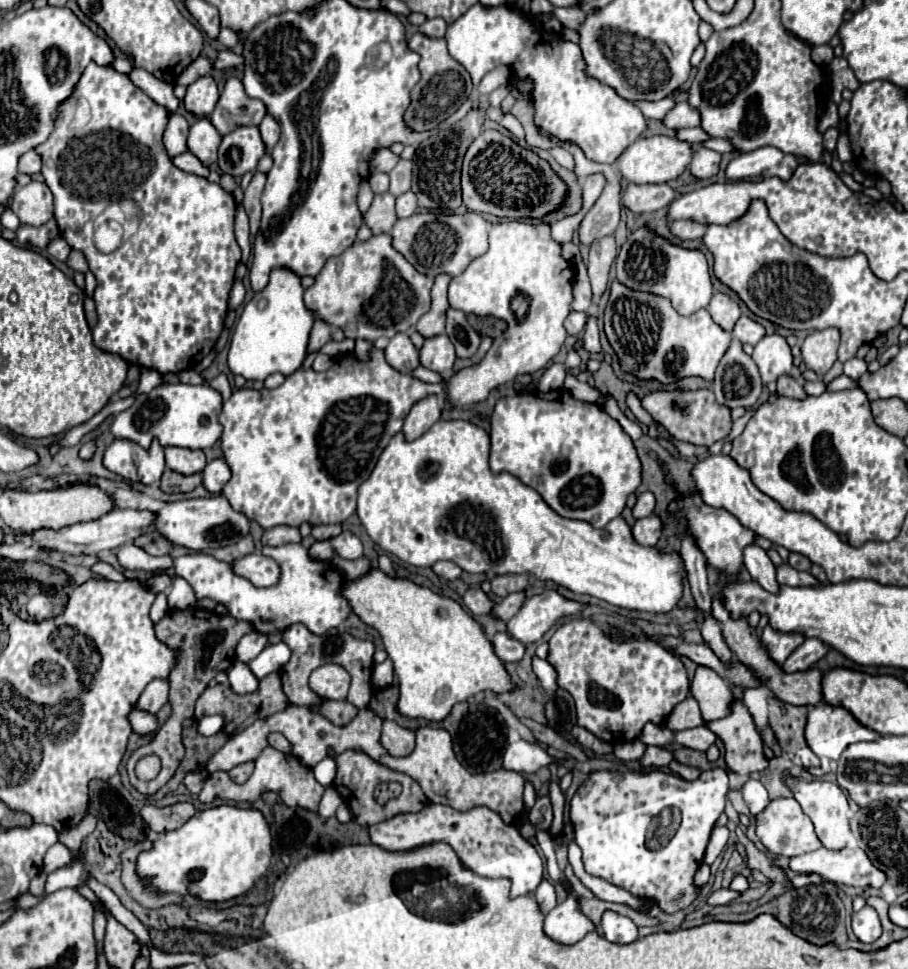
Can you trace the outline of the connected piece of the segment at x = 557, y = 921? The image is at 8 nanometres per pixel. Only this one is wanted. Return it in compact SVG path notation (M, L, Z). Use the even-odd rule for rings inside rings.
M573 891L568 893L564 903L558 903L544 919L546 935L564 945L572 945L580 941L588 931L594 929L596 929L594 923L582 913Z

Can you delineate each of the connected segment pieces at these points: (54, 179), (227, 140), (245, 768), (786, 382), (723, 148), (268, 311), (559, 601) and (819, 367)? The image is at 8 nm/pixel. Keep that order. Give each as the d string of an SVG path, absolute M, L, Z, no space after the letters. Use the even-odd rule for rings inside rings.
M90 63L84 69L84 73L82 73L82 77L80 77L80 81L76 85L74 95L60 105L54 133L50 135L50 139L46 143L42 143L40 147L36 147L36 151L42 155L42 175L44 175L46 185L50 187L50 191L54 195L54 217L56 217L60 235L66 239L66 243L70 247L80 249L86 255L90 271L94 273L94 277L98 281L96 291L94 291L98 325L92 329L96 347L102 349L102 351L106 351L106 353L116 353L116 355L124 357L128 363L142 365L144 369L156 369L160 373L168 373L168 371L180 373L184 369L196 367L212 351L212 347L214 347L214 343L216 343L216 339L218 339L218 335L220 335L220 331L224 327L224 319L226 319L226 311L228 311L228 293L232 289L234 271L236 271L236 265L240 263L242 251L240 251L240 245L236 243L236 237L234 237L234 211L236 211L236 203L234 203L232 193L224 191L218 183L210 183L204 177L198 177L194 173L186 173L186 171L182 171L182 169L178 169L178 167L172 165L172 161L166 155L164 145L162 145L162 133L164 133L166 123L168 123L168 111L162 105L154 103L142 89L138 89L130 81L128 75L116 73L112 67L100 67L100 65ZM120 199L136 199L138 201L138 205L142 209L140 227L116 251L102 253L94 245L94 231L92 231L92 227L94 227L94 215L98 215L98 207L104 207L104 201L120 201Z
M238 127L222 137L218 167L232 177L242 177L256 169L256 163L264 153L266 149L258 127Z
M246 763L246 765L236 765L232 771L230 771L230 779L234 783L244 783L252 773L252 763Z
M790 375L778 377L776 387L778 387L778 395L786 395L786 397L794 397L794 399L804 399L806 397L802 385L794 377L790 377Z
M708 139L708 141L700 143L700 145L708 147L708 149L714 149L714 151L718 151L718 153L726 153L726 151L734 151L734 147L730 145L730 141L726 141L726 139Z
M272 269L268 285L246 303L236 323L228 351L228 367L234 375L242 375L248 381L264 381L272 373L290 375L300 369L308 355L308 339L314 325L314 313L306 309L302 293L300 277L292 269Z
M546 589L540 595L528 597L520 611L508 621L508 633L522 641L534 643L560 619L582 613L588 605L562 597L556 589Z
M834 327L812 331L804 343L802 343L802 359L808 369L816 371L816 375L822 379L834 361L838 359L838 345L840 345L840 331Z

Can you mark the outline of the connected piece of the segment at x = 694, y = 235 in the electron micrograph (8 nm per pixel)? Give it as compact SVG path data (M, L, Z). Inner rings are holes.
M674 221L672 233L678 235L680 239L698 239L702 237L702 233L706 233L706 225L698 221Z

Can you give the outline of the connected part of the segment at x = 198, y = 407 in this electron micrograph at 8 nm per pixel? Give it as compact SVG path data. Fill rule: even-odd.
M208 383L202 385L158 385L148 395L138 395L134 405L114 417L110 433L116 439L130 439L142 447L150 447L152 439L158 437L162 447L188 447L188 449L206 449L212 447L220 435L222 425L218 415L222 411L222 395L212 389Z

